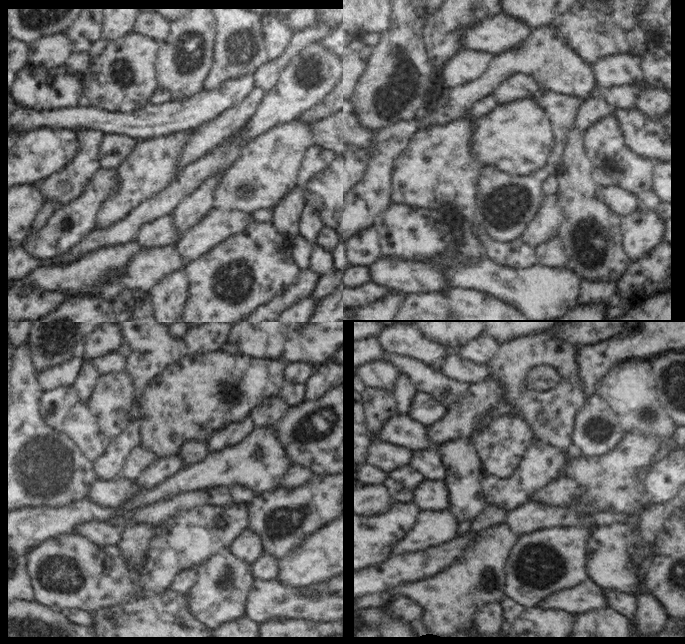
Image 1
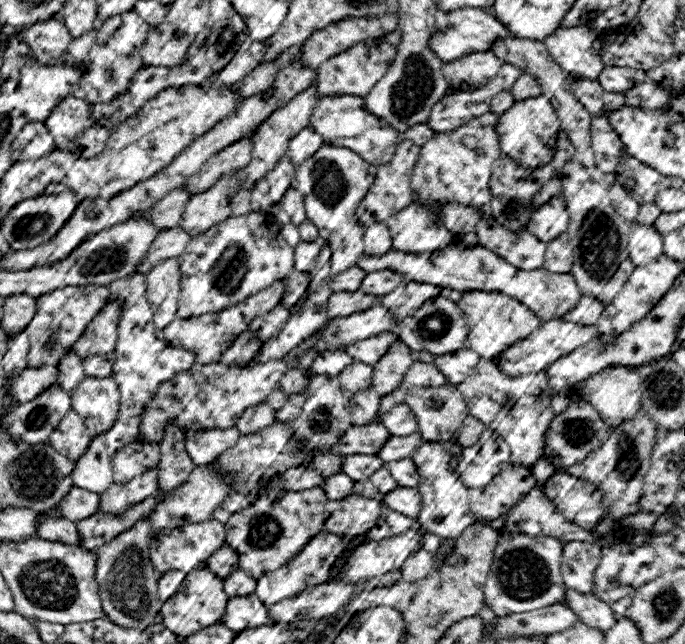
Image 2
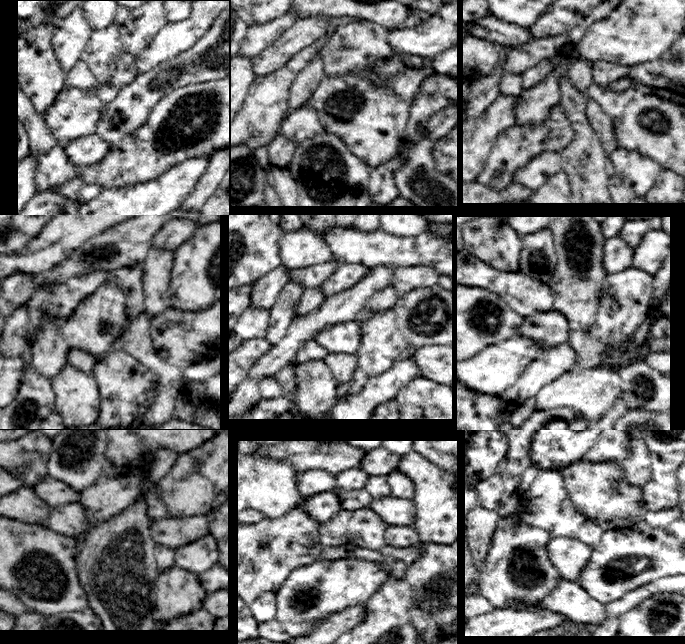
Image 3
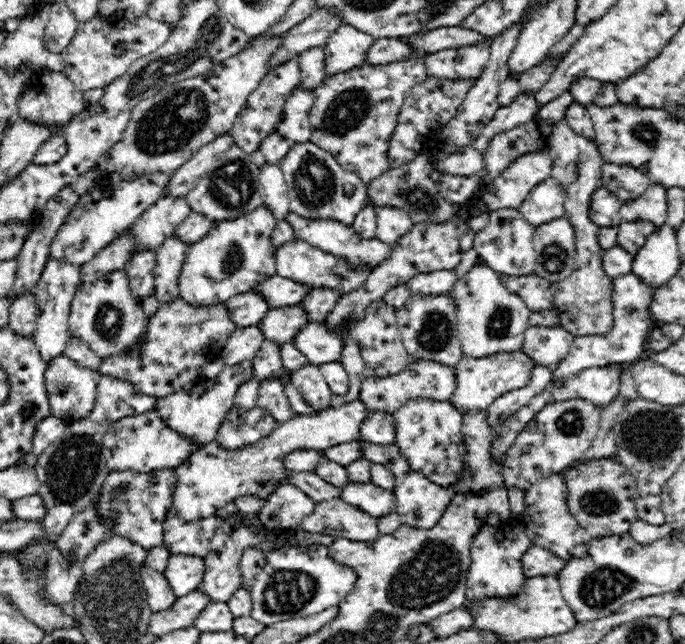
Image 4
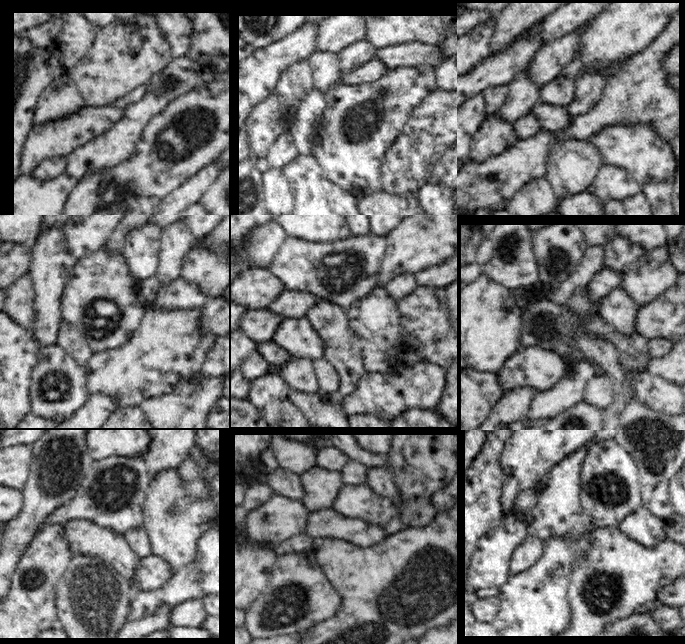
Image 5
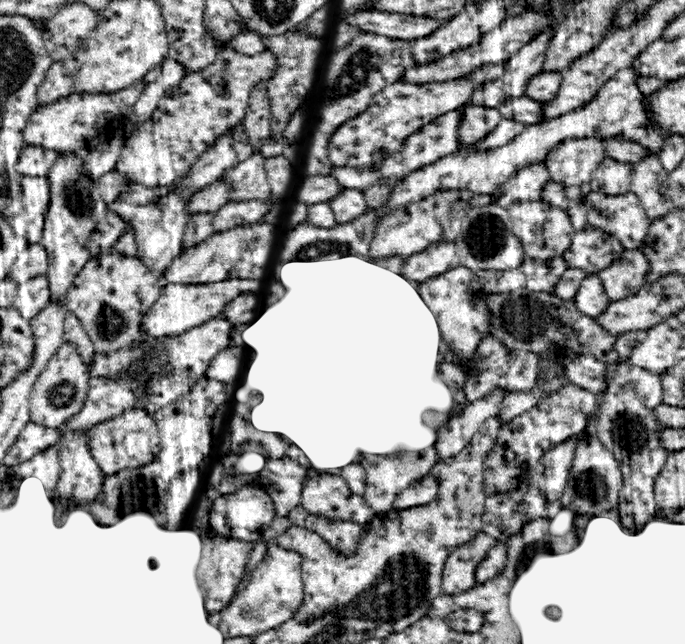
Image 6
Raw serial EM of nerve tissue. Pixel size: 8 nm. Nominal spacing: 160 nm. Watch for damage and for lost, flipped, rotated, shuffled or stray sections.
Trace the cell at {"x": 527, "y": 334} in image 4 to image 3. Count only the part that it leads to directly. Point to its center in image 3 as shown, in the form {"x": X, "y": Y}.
{"x": 549, "y": 329}

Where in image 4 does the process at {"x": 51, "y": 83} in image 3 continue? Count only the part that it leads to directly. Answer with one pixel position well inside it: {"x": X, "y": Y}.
{"x": 26, "y": 46}

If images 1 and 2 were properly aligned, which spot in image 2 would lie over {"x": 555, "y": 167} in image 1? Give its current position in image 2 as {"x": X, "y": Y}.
{"x": 569, "y": 170}

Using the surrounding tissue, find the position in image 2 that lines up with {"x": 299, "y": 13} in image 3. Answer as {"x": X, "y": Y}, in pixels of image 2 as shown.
{"x": 297, "y": 22}

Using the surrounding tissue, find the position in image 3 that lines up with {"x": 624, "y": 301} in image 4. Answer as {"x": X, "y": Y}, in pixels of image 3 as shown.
{"x": 608, "y": 303}

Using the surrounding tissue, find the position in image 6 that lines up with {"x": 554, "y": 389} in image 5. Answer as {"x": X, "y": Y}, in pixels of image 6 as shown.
{"x": 540, "y": 376}

